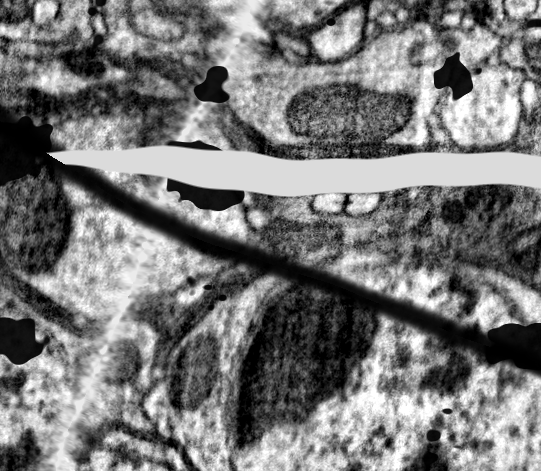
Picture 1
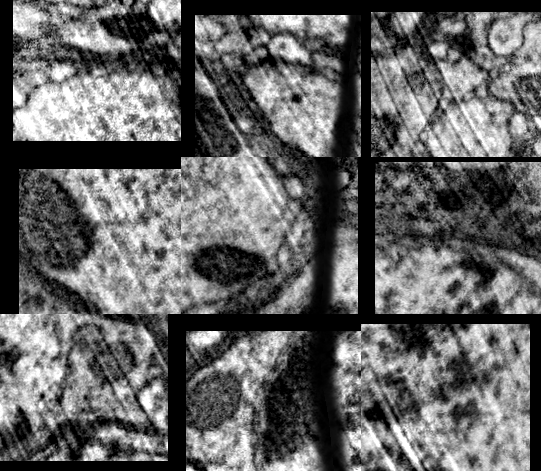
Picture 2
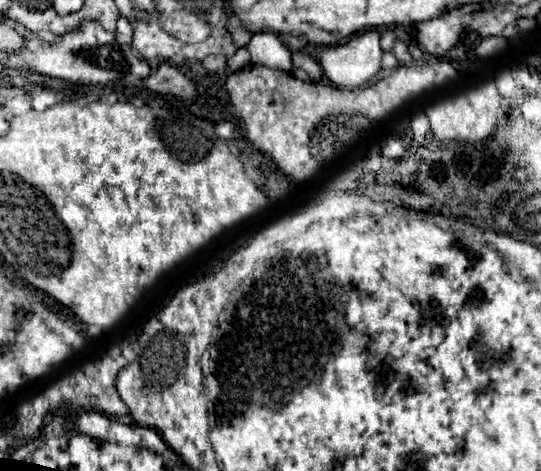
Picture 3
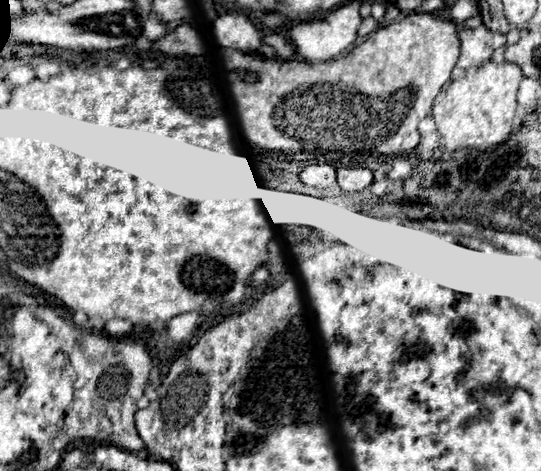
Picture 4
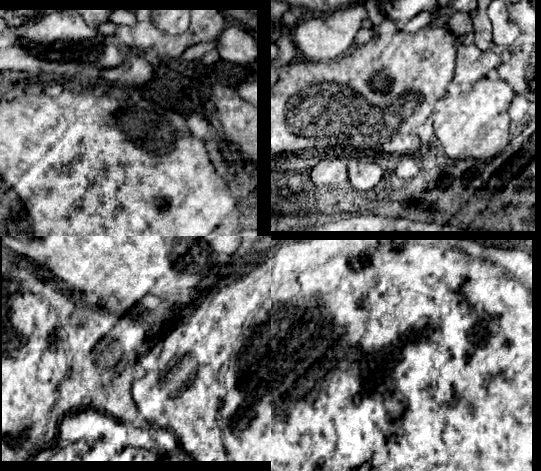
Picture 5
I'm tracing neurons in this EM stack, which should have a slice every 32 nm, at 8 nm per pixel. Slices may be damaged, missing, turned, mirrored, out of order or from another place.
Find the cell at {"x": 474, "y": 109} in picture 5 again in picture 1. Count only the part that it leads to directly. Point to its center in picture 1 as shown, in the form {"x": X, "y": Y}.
{"x": 484, "y": 111}

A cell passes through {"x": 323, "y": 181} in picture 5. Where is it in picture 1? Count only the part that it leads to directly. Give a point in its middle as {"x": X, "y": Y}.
{"x": 330, "y": 202}

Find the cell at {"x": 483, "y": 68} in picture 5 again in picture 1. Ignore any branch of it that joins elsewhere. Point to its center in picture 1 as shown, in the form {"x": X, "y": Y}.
{"x": 465, "y": 49}

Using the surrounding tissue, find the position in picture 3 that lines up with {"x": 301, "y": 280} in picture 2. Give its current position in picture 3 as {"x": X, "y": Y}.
{"x": 252, "y": 252}

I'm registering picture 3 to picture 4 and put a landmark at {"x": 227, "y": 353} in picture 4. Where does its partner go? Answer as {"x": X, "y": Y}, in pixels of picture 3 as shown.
{"x": 198, "y": 312}

